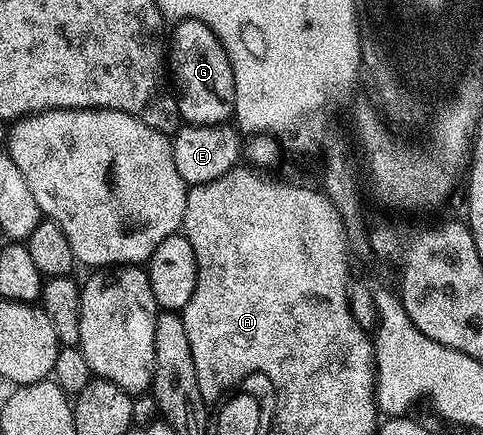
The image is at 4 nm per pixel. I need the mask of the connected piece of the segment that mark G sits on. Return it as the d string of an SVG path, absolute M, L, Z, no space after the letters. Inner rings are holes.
M180 18L169 30L169 74L179 100L179 116L193 126L217 126L235 113L235 85L229 56L201 20Z

